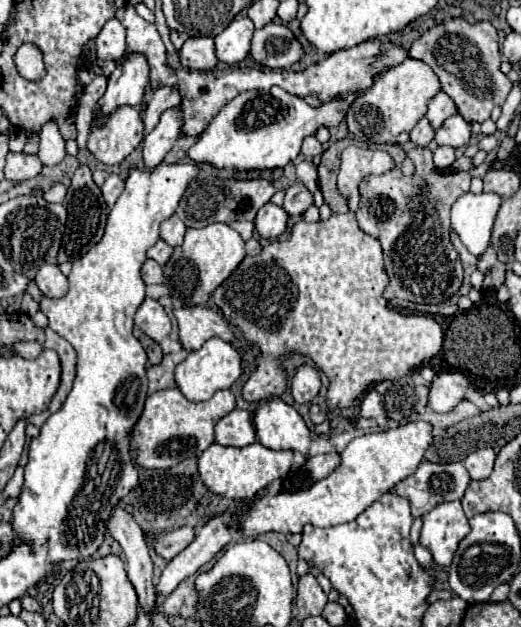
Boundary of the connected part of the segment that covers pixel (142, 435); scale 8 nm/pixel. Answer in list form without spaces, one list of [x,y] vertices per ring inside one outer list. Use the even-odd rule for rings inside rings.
[[[178,387],[162,389],[148,395],[144,411],[130,433],[130,449],[136,453],[136,465],[148,469],[166,469],[184,459],[200,457],[214,443],[214,425],[234,409],[234,395],[224,389],[216,391],[208,401],[188,401]]]

